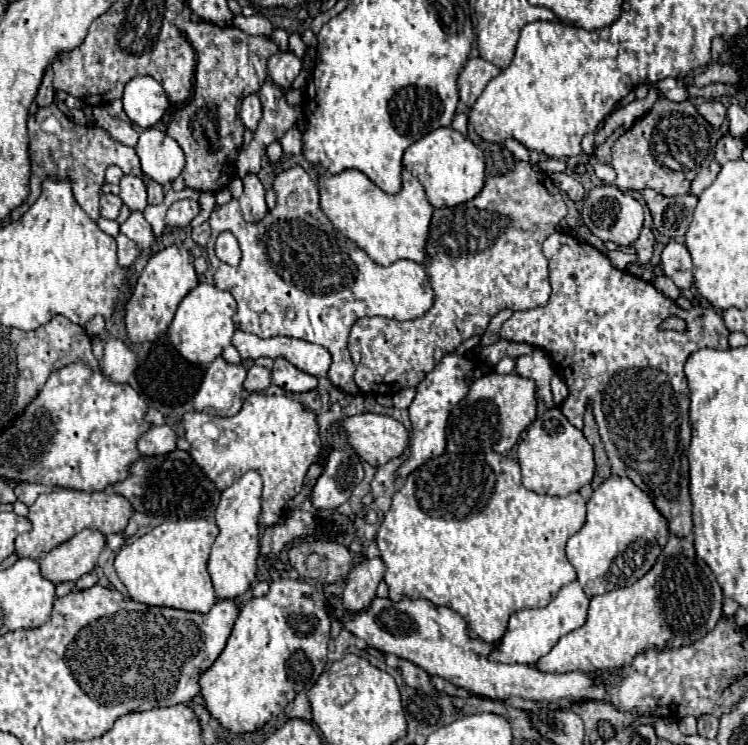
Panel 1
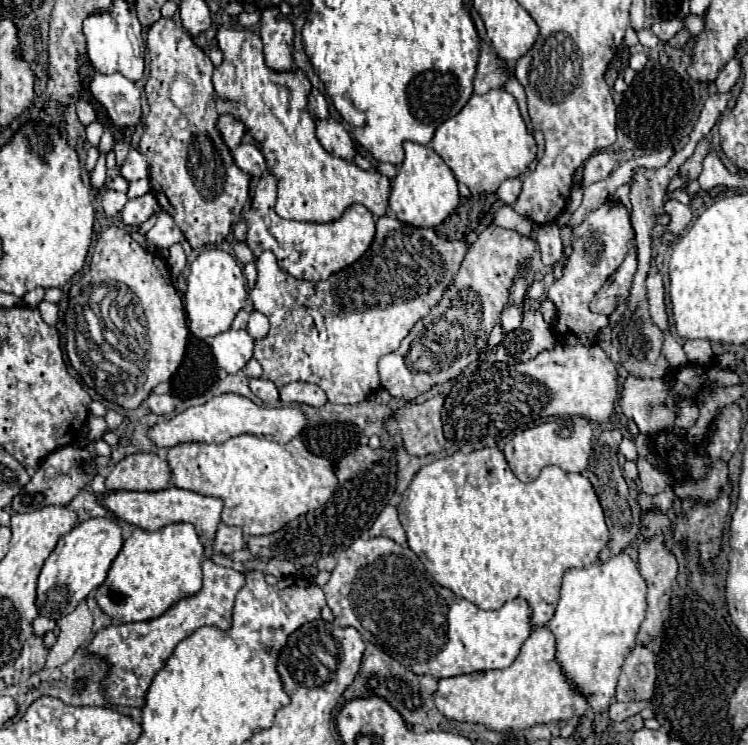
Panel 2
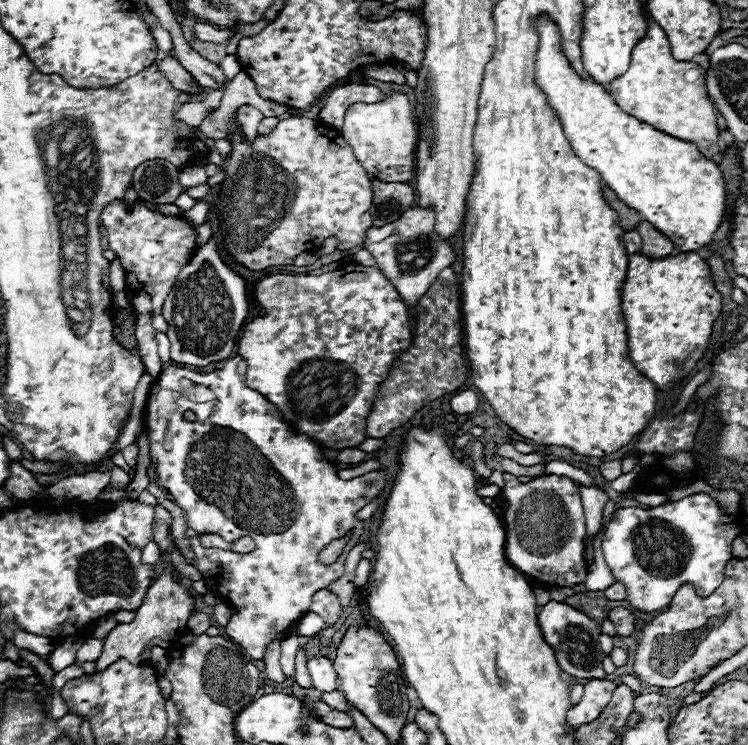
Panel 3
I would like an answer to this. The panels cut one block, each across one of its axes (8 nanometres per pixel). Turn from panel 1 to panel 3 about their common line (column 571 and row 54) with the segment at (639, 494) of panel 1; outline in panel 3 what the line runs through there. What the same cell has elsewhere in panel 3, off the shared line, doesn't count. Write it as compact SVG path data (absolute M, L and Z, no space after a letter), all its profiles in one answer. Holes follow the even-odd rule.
M540 18L538 22L540 32L540 46L536 54L536 82L548 96L550 106L558 114L564 134L570 140L574 152L582 158L584 164L596 168L604 180L604 184L630 208L640 212L640 216L650 222L658 232L670 238L672 244L680 248L680 252L698 252L704 246L710 246L714 240L716 230L722 224L724 210L726 210L726 190L720 168L704 158L692 142L684 142L672 138L628 114L624 114L614 98L592 78L586 82L574 74L566 56L562 54L562 40L558 26L550 18Z

